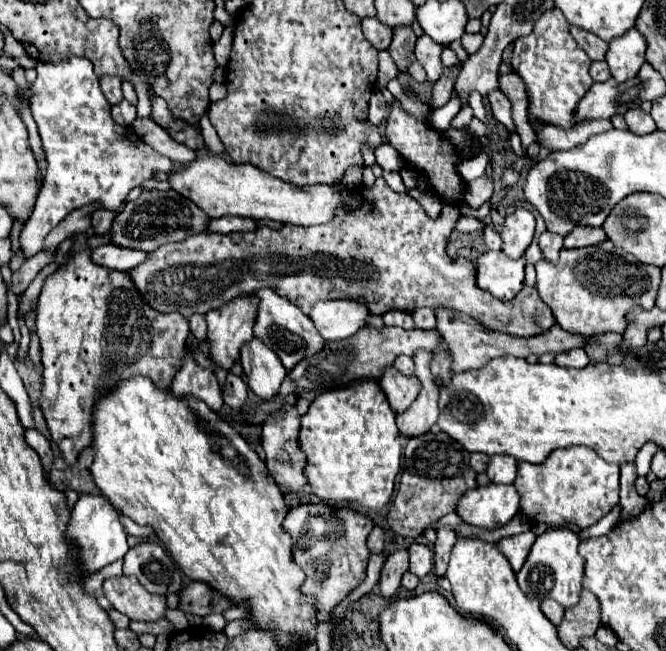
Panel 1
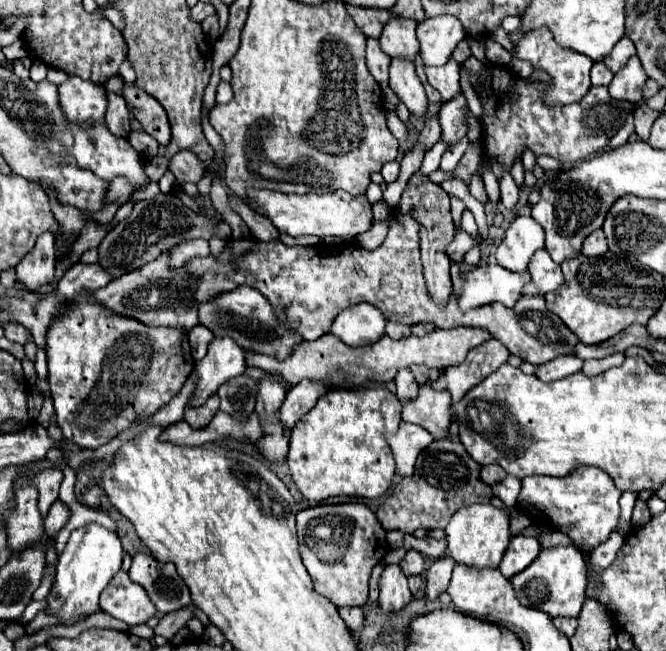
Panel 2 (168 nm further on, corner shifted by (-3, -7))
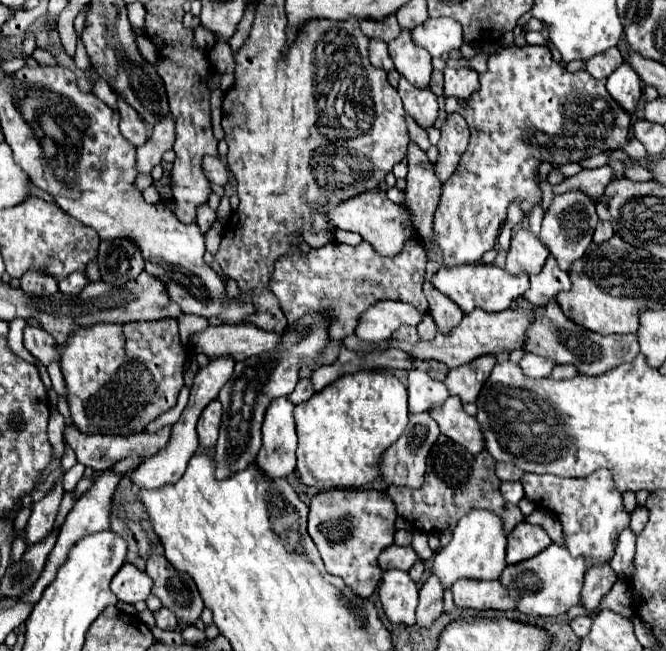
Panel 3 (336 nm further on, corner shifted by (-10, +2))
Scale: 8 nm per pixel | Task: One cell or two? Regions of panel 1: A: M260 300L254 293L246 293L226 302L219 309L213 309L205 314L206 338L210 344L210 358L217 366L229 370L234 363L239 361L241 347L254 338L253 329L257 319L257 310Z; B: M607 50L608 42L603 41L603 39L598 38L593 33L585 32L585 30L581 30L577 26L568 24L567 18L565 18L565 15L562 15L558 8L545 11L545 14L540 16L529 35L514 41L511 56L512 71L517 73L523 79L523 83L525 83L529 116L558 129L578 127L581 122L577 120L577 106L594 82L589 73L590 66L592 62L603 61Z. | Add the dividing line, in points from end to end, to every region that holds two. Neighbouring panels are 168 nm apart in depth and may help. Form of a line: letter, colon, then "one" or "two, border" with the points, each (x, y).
A: one
B: two, border (568, 24), (568, 32), (592, 61)

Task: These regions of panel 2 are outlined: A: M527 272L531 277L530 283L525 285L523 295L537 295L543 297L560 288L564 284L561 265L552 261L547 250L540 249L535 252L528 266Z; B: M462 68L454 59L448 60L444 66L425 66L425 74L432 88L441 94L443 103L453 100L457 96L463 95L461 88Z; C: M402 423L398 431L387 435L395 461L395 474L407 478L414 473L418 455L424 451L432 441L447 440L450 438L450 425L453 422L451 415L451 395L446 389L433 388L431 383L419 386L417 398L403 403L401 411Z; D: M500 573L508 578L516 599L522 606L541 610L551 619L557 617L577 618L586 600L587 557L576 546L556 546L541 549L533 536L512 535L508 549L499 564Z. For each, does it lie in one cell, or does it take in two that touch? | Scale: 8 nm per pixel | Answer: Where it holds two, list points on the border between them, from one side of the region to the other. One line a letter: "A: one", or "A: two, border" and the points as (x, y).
A: one
B: one
C: two, border (402, 421), (410, 421), (421, 425), (434, 440)
D: two, border (541, 549), (529, 565), (509, 579)

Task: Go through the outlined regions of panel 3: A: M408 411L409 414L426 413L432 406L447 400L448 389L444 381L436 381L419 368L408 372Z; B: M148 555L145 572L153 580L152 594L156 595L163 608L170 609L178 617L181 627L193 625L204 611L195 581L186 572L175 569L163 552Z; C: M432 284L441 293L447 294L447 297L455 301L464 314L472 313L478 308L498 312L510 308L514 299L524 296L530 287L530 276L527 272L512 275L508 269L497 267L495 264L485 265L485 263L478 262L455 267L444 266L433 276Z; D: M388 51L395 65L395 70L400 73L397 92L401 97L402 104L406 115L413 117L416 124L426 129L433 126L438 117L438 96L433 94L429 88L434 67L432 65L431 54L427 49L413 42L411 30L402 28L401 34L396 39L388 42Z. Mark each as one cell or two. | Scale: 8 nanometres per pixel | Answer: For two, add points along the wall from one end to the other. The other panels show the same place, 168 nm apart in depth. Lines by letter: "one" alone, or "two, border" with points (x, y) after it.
A: one
B: one
C: one
D: two, border (400, 76), (406, 77), (417, 86), (427, 86)

